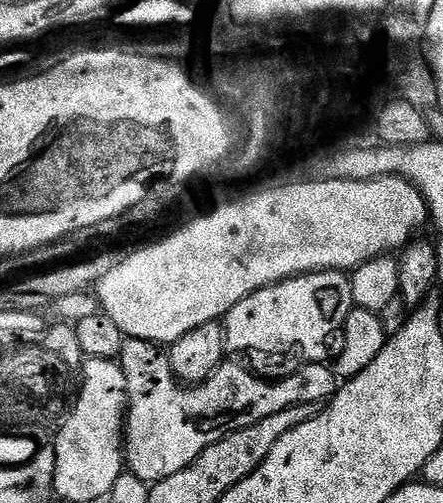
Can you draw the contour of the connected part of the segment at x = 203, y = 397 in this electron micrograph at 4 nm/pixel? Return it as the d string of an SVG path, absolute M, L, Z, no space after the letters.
M127 338L117 361L125 372L127 385L125 466L129 473L148 484L165 480L173 476L173 472L181 472L181 468L193 464L193 460L197 460L197 456L201 456L201 452L205 452L209 444L217 444L217 440L229 436L233 431L249 428L257 424L257 420L265 420L265 416L285 412L285 408L293 408L297 404L326 404L331 401L337 389L334 369L321 362L300 365L300 370L292 378L283 378L280 382L266 382L265 379L250 374L245 367L231 362L235 360L227 360L204 382L184 384L171 371L166 353L156 343L140 338Z

